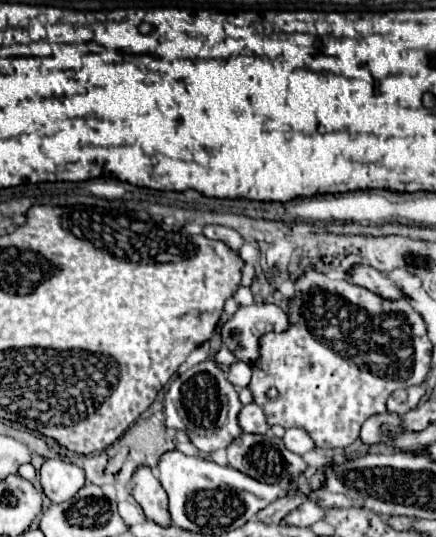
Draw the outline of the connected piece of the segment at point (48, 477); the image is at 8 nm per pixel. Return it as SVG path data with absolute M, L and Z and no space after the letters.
M48 458L40 468L40 484L52 502L64 502L84 486L84 470L76 464Z

